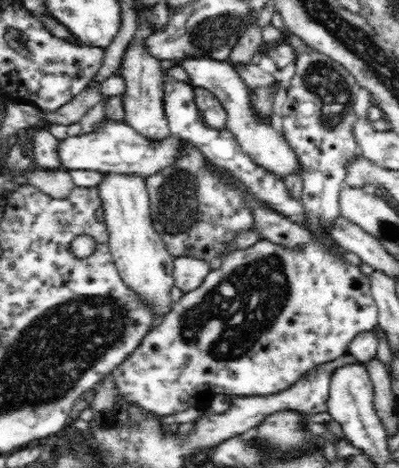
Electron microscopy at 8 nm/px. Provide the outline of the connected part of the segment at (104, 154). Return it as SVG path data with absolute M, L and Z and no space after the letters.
M107 119L97 130L62 139L58 143L58 159L65 170L89 169L103 175L117 172L118 175L142 175L144 179L149 179L151 175L157 175L161 168L171 166L183 143L184 140L173 135L162 141L152 141L136 133L127 123Z

